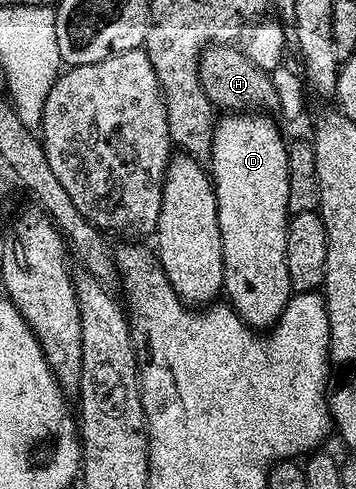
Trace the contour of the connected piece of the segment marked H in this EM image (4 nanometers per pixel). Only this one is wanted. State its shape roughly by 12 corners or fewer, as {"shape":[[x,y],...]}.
{"shape":[[209,44],[202,90],[228,114],[275,113],[271,75],[239,47]]}

